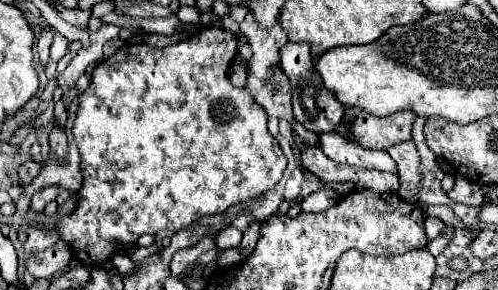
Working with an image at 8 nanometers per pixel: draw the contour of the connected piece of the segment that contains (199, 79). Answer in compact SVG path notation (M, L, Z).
M207 27L201 33L197 33L195 37L187 39L187 41L179 41L171 47L159 49L159 47L151 47L151 45L123 45L113 57L101 61L93 75L91 75L91 85L81 93L79 97L79 111L77 111L77 119L73 125L73 135L75 135L75 145L79 147L79 155L81 155L81 175L83 175L83 185L79 189L79 201L75 211L69 215L69 221L59 221L59 231L63 241L67 241L73 249L73 255L77 259L81 259L85 265L95 267L101 265L103 261L107 261L115 251L117 251L117 243L121 243L123 247L133 247L135 241L145 235L157 235L163 229L171 229L171 231L181 231L187 229L193 221L197 221L203 215L215 215L215 213L223 213L227 207L231 205L239 205L245 203L265 191L269 191L275 183L279 183L287 159L277 143L277 139L267 131L267 115L265 111L253 103L251 95L247 89L237 89L229 83L227 77L227 67L233 61L233 57L237 55L237 35L233 35L231 31L219 29L219 27Z

